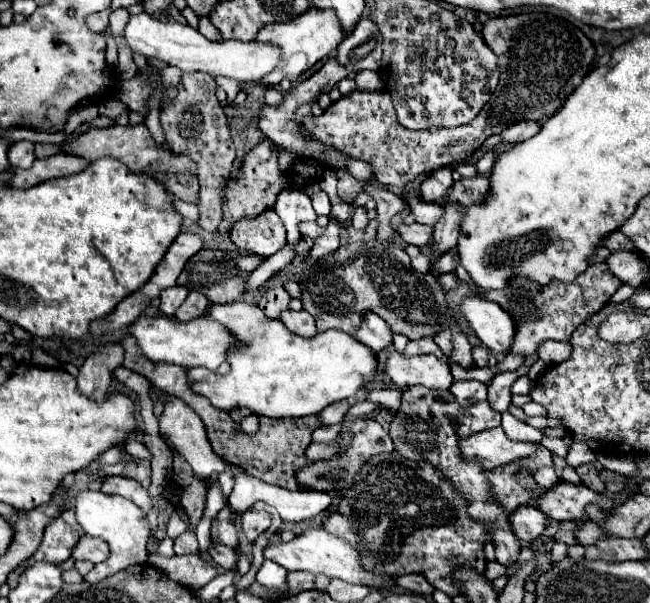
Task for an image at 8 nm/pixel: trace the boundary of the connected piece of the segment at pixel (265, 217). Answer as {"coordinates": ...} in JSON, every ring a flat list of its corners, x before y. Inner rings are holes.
{"coordinates":[[268,209,254,219,242,219,230,233,232,243,246,253,270,257,286,243,286,229,276,211]]}

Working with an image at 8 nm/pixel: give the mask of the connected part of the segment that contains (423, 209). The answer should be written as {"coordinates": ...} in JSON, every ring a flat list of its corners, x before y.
{"coordinates":[[408,195,406,199,408,199,408,203,410,203,412,213,416,215,416,223,422,223,422,225,430,225,430,227,434,227,436,221,438,221,438,217,442,217,442,213,446,211,444,205,418,201,416,195]]}

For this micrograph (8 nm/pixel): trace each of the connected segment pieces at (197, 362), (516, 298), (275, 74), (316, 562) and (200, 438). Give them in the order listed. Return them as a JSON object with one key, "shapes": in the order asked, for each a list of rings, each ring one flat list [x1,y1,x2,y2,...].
{"shapes":[[[200,315,188,323,180,323,168,317,140,317,134,325,130,325,130,333,138,339,140,351,154,363,174,363,182,367,206,367,216,371,224,361,226,353,236,347,234,335,222,325,214,323,212,317]],[[596,263,568,285,552,281,548,287,540,287,526,281,524,277,516,277,510,281,510,287,502,291,482,291,482,295,486,295,486,299,490,301,496,301,516,321,516,339,512,345,512,353,528,357,538,349,540,343,548,339,568,341,572,331,590,315,598,313,620,285,622,281,610,273,606,263]],[[312,5,306,13,302,13,302,17,296,17,294,21,266,25,266,29,262,29,256,39,276,43,282,49,282,59,280,59,278,67,260,81,260,83,266,83,266,85,276,85,286,77,290,77,290,81,296,81,316,61,328,57,342,43,342,39,346,39,346,31,342,29,334,11,318,9,318,7]],[[308,529,288,543,282,543,282,541,268,543,264,547,264,559,270,559,282,565,286,571,308,571,314,575,326,575,330,579,336,577,348,583,370,585,370,587,390,587,394,585,394,579,396,579,396,577,378,577,378,575,366,573,360,567,360,553,348,541,342,541,324,529]],[[170,395,170,405,164,407,164,413,160,417,160,433,166,437,166,441,170,441,176,451,192,465,194,473,200,477,210,477,212,473,220,473,222,469,226,469,226,461,222,457,218,457,212,447,210,441,206,437,206,427,202,423,202,419,194,413,194,409,190,409,190,405,186,405,182,399,172,397]]]}

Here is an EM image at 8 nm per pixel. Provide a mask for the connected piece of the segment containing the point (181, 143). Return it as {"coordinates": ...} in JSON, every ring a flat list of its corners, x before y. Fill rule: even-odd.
{"coordinates":[[184,73,178,85,178,97,160,111,160,123,164,127,166,145,170,145,174,153,186,153,186,157,196,163,196,177,200,183,196,203,200,209,200,219,196,223,204,231,214,233,218,229,218,221,222,219,222,187,226,185,226,177,230,175,236,157,226,115,216,99,214,77,208,73]]}

